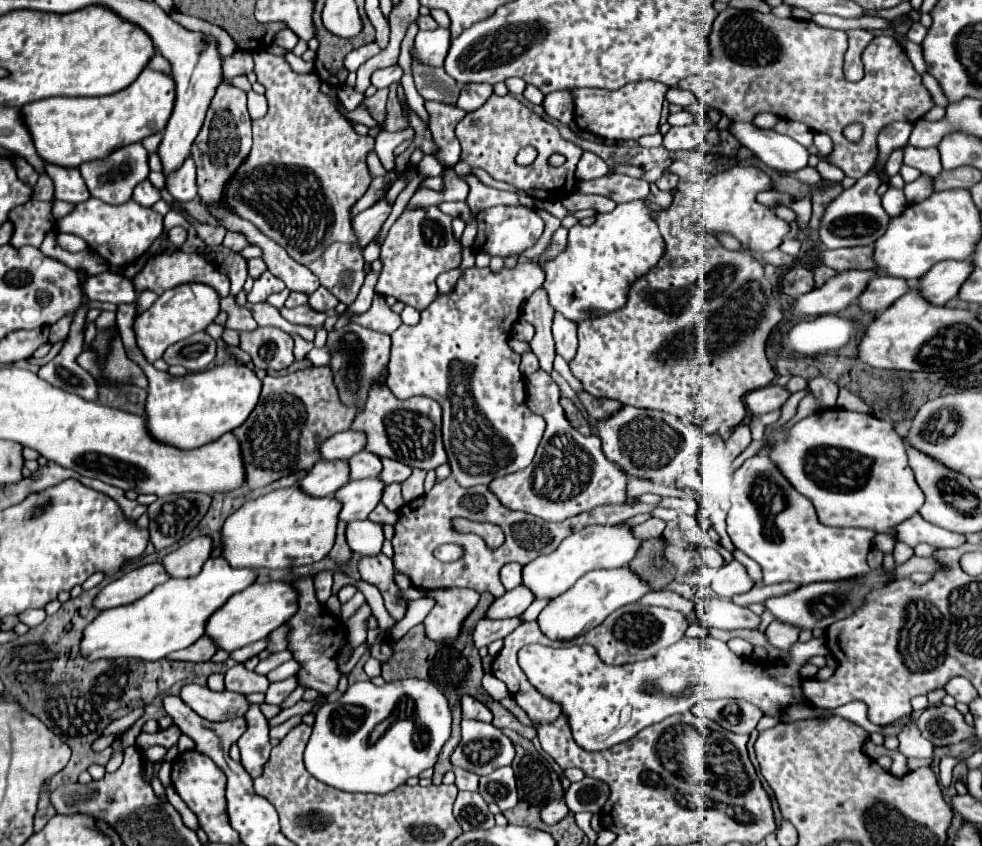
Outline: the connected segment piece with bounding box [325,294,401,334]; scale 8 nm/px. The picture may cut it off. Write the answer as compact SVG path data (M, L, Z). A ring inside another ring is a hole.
M375 294L371 308L367 312L363 312L363 314L351 314L351 312L347 314L347 310L345 310L343 314L328 317L325 321L325 328L328 332L333 330L334 323L341 316L347 316L349 322L353 322L353 324L361 324L361 326L373 328L377 332L387 332L387 334L393 334L401 326L399 314L391 312L391 308L385 304L385 298L379 296L379 294Z

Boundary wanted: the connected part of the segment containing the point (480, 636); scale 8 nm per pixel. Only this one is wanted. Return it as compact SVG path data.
M507 618L507 620L495 620L495 622L479 620L477 626L475 626L475 630L473 630L473 644L479 650L479 648L487 646L489 642L493 642L497 638L505 638L519 624L521 624L519 618Z

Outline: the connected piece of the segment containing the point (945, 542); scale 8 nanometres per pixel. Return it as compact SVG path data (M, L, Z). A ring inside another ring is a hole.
M919 512L907 518L905 522L895 526L895 534L899 542L915 548L917 544L931 544L935 548L957 548L965 544L963 534L955 534L949 530L943 530L931 522L927 522Z

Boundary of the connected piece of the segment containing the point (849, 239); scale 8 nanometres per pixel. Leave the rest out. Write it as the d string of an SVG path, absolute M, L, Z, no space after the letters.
M871 168L867 176L859 178L855 186L843 190L835 200L831 200L825 208L825 214L821 218L819 226L819 240L825 248L849 248L849 246L869 246L877 242L885 230L889 216L885 214L881 206L881 198L877 194L877 188L881 184L879 172Z

